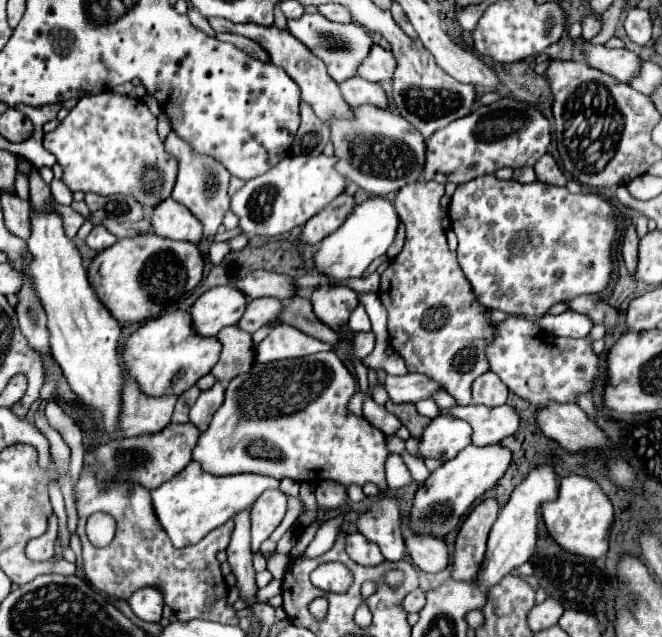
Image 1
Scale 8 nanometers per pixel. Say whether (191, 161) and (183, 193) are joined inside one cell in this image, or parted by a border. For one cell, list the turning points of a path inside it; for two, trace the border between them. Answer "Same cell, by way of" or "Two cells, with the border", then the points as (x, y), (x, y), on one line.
Same cell, by way of (190, 177)

